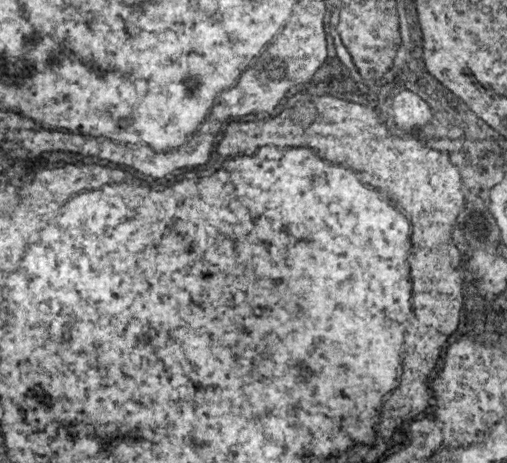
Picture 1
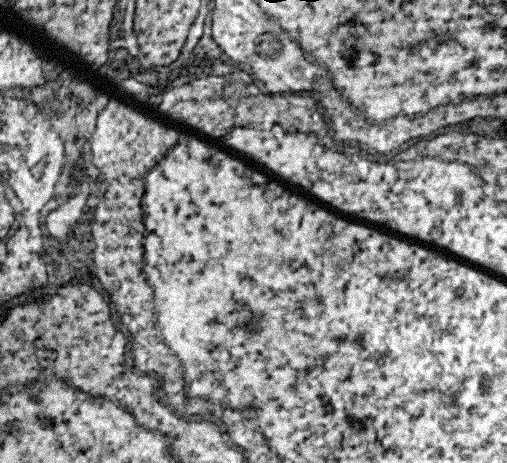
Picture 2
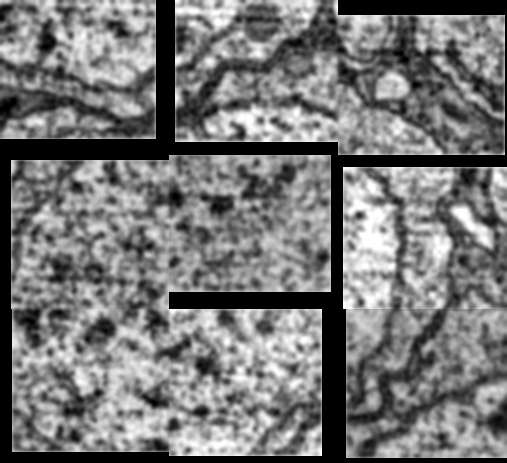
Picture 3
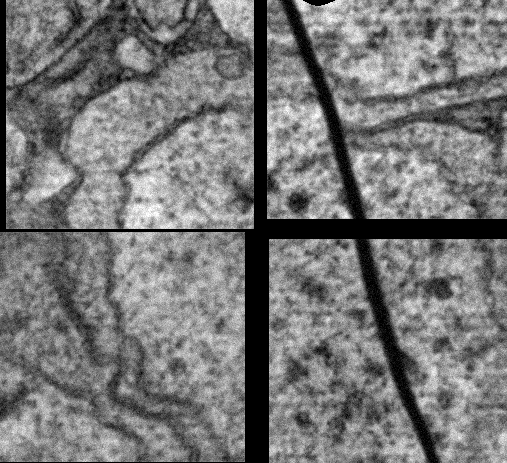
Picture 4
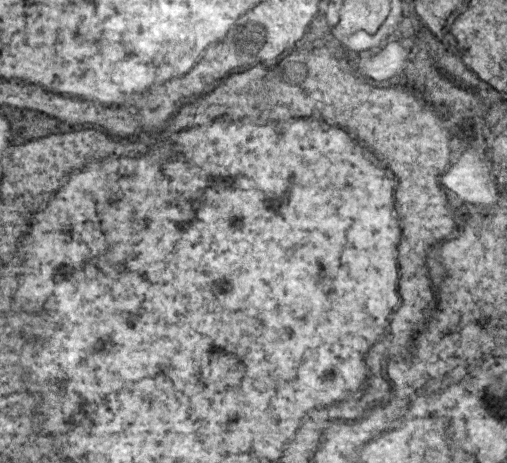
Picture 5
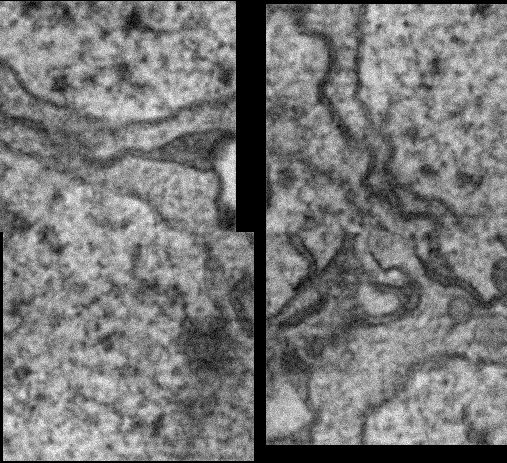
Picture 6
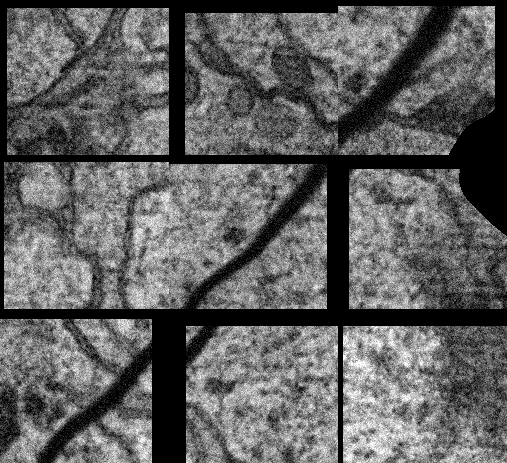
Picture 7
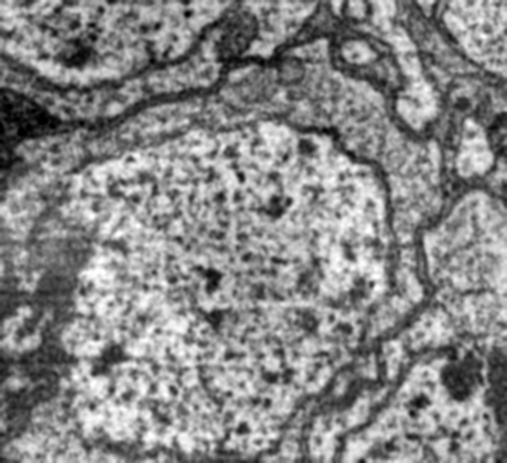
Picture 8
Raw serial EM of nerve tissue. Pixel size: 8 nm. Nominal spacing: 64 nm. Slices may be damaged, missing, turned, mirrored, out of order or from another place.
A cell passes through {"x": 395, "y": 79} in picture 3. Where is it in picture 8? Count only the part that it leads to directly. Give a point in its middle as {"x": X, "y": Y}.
{"x": 358, "y": 52}

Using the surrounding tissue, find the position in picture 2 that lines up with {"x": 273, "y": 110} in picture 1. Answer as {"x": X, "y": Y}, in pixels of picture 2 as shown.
{"x": 266, "y": 86}

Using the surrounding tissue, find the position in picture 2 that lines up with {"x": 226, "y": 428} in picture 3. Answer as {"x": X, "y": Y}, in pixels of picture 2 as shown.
{"x": 300, "y": 423}

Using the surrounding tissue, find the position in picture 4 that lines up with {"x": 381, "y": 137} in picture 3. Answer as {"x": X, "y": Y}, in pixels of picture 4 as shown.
{"x": 137, "y": 106}

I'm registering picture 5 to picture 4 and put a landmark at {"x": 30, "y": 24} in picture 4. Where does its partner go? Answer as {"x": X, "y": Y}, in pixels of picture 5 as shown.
{"x": 495, "y": 32}

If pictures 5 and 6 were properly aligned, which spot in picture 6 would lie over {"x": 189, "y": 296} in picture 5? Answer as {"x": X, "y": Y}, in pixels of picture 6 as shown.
{"x": 50, "y": 318}

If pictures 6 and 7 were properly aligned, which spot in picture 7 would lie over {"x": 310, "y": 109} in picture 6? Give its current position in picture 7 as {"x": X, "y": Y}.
{"x": 57, "y": 334}

